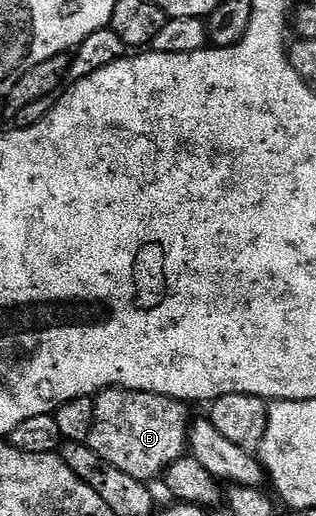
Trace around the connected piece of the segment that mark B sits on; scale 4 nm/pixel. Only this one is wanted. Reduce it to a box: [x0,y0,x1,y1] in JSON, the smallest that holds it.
[89,388,192,484]

